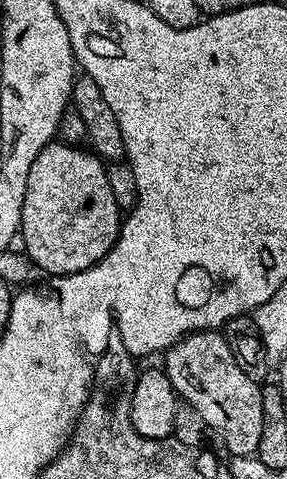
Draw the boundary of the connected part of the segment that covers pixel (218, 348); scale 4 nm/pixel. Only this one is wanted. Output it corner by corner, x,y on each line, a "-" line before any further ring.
218,329
196,330
194,334
183,335
170,350
166,351
165,358
165,369
176,395
193,408
197,408
197,412
201,412
201,417
208,422
209,428
213,428
213,432
217,432
217,436
222,440
223,450
236,458
254,455
261,441
261,386
260,383
255,383
258,381
252,375
239,367
226,337

